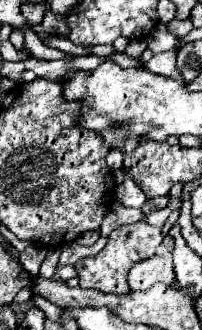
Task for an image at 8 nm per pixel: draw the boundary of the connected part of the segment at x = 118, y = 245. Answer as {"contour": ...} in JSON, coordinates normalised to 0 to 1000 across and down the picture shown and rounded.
{"contour":[[[723,673],[594,685],[584,697],[564,697],[535,715],[535,739],[475,776],[406,782],[406,788],[386,788],[366,800],[366,812],[386,824],[386,842],[396,842],[396,867],[406,873],[475,873],[475,879],[525,885],[525,891],[644,891],[634,818],[673,794],[762,776],[762,764],[792,745],[792,733],[802,733],[792,691],[762,691],[762,685],[723,679]]]}

